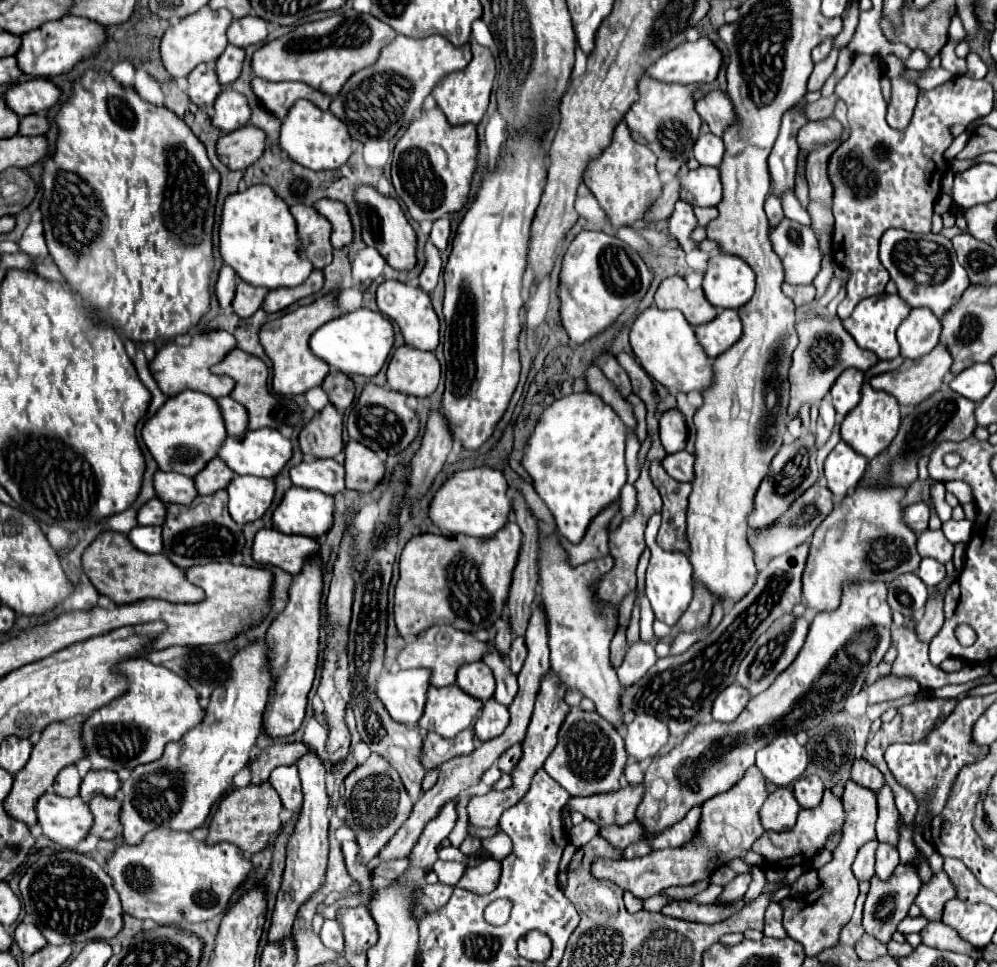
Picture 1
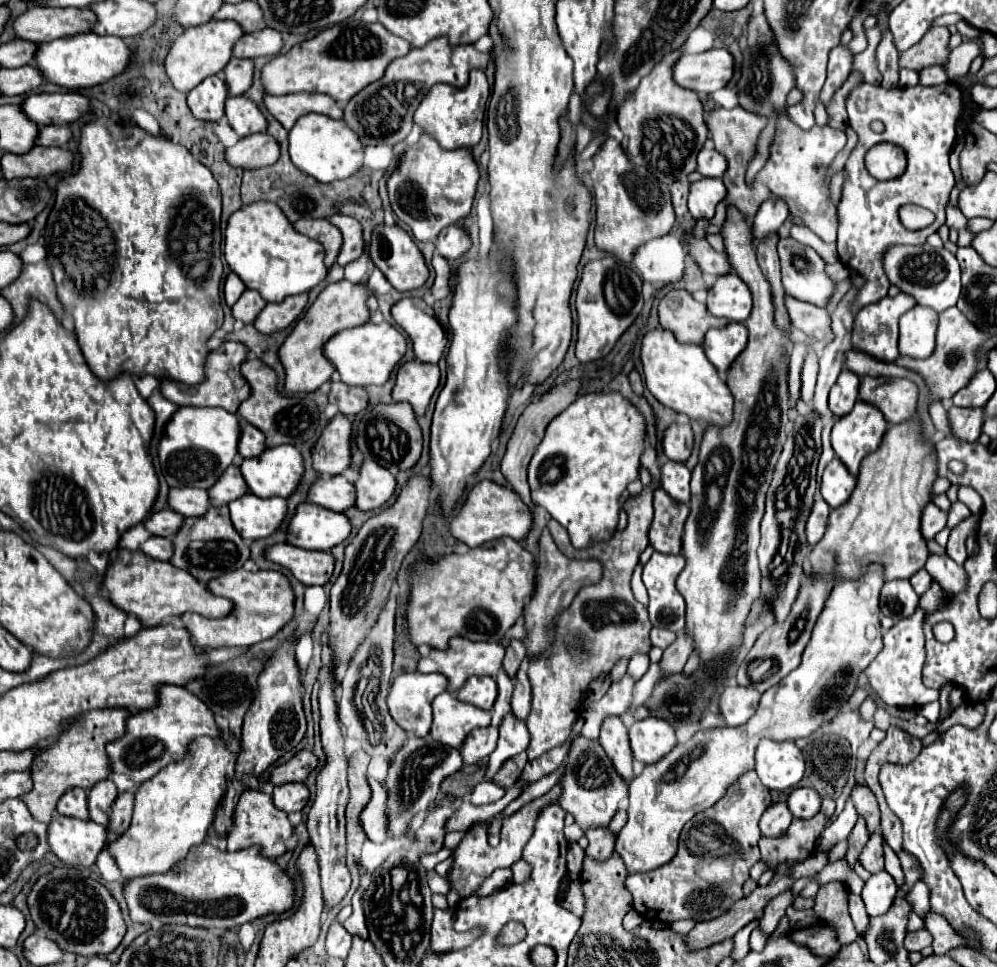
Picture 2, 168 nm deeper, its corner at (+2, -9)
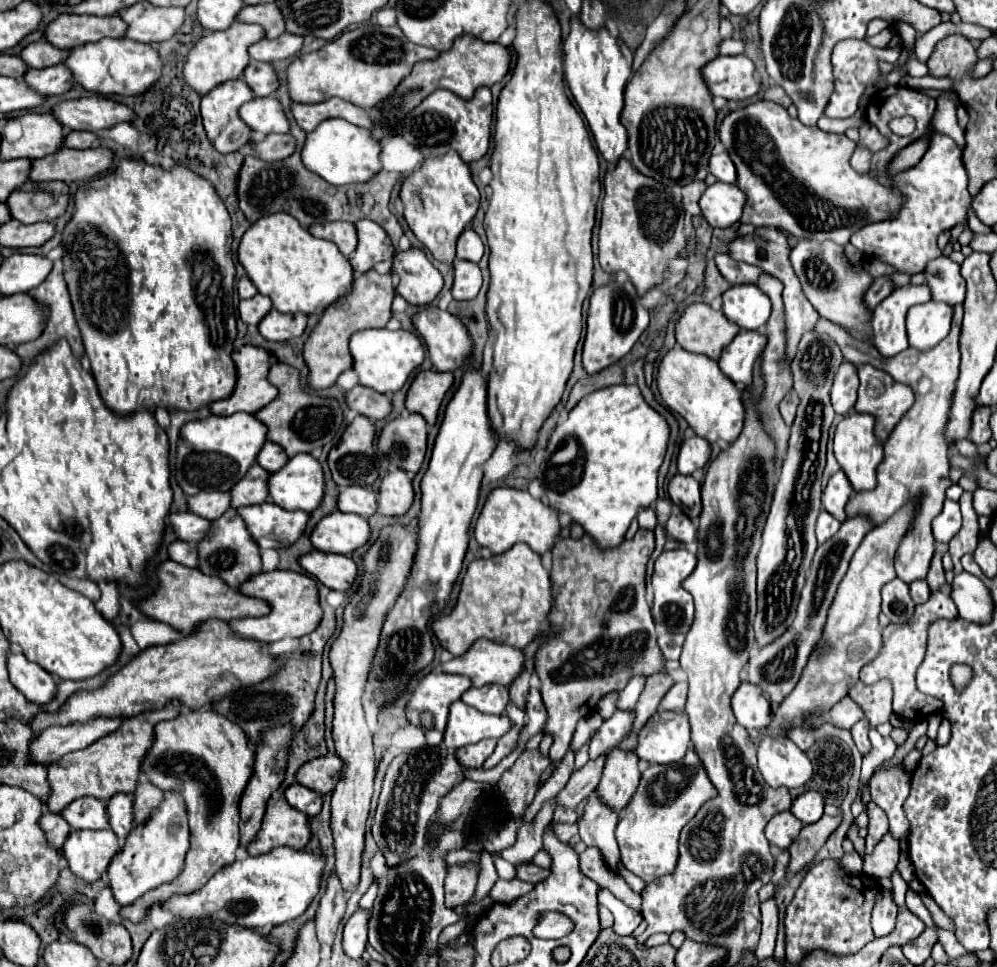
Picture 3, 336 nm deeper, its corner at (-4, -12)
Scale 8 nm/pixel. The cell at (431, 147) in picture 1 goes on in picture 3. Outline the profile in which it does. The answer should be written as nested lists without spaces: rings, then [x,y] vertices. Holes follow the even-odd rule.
[[[456,152],[430,156],[416,172],[404,178],[400,200],[404,202],[404,220],[408,222],[416,238],[432,252],[436,260],[452,262],[456,240],[466,224],[476,216],[480,204],[480,192],[472,180],[470,166]]]

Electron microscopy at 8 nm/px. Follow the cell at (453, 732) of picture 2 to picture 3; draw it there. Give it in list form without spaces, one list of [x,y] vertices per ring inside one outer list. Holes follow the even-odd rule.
[[[462,700],[454,702],[450,706],[444,744],[448,748],[462,748],[468,744],[476,744],[482,738],[500,738],[504,732],[508,732],[510,720],[500,714],[482,714],[470,706],[466,706]]]

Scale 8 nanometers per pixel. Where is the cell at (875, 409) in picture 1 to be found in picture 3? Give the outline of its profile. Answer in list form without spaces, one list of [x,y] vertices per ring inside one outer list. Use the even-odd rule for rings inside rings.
[[[854,412],[846,416],[838,426],[834,434],[834,454],[842,470],[846,472],[848,480],[852,482],[854,490],[870,490],[876,486],[876,466],[882,460],[882,442],[874,434],[874,416]]]

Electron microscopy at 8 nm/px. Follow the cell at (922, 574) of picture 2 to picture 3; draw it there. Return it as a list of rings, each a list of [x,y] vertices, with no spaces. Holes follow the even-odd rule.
[[[916,580],[910,584],[910,592],[912,592],[912,598],[916,604],[924,604],[928,598],[930,598],[930,588],[928,588],[928,582],[926,580]]]

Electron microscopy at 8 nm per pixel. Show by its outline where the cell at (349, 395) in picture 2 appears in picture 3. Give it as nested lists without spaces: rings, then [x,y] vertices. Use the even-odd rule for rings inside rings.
[[[354,386],[352,390],[348,390],[346,404],[350,410],[374,420],[386,418],[392,408],[390,398],[386,394],[372,392],[372,388],[364,388],[364,386]]]

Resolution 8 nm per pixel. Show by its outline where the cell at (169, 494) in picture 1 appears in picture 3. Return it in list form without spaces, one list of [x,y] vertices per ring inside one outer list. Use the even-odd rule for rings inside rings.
[[[200,492],[196,496],[188,496],[188,510],[196,512],[206,520],[220,518],[230,508],[228,492]]]

